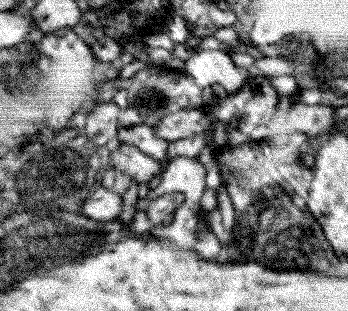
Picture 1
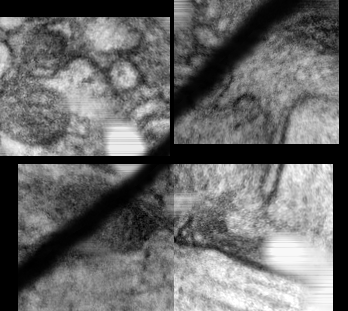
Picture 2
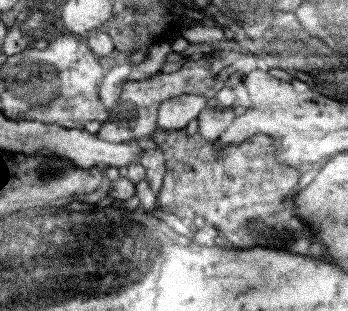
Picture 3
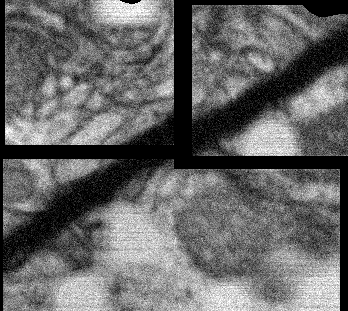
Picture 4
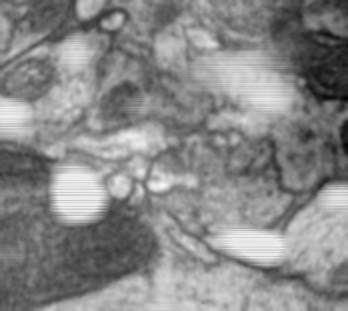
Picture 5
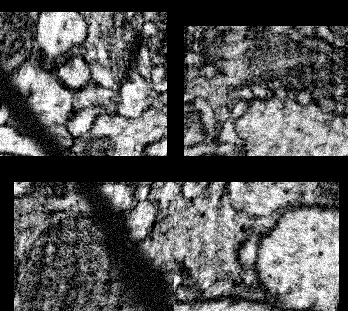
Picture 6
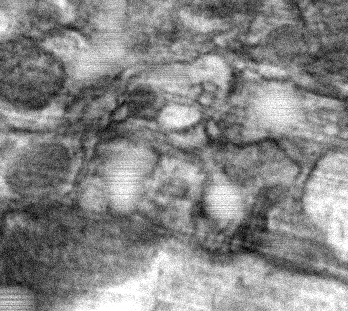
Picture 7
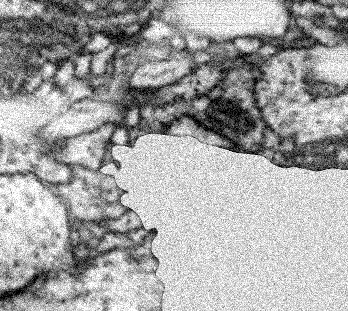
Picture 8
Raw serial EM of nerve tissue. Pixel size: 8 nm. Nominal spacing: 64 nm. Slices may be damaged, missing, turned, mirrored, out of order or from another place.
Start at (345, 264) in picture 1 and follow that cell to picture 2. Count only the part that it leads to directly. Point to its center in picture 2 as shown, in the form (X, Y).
(221, 184)

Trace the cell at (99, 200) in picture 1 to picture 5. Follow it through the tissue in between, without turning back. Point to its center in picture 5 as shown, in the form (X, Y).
(119, 188)

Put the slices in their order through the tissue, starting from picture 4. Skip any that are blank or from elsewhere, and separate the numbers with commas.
4, 8, 5, 6, 3, 2, 7, 1

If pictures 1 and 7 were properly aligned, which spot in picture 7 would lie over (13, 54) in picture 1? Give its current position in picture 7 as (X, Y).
(12, 50)

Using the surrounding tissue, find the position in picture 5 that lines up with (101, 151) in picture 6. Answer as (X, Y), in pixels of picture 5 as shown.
(129, 104)

